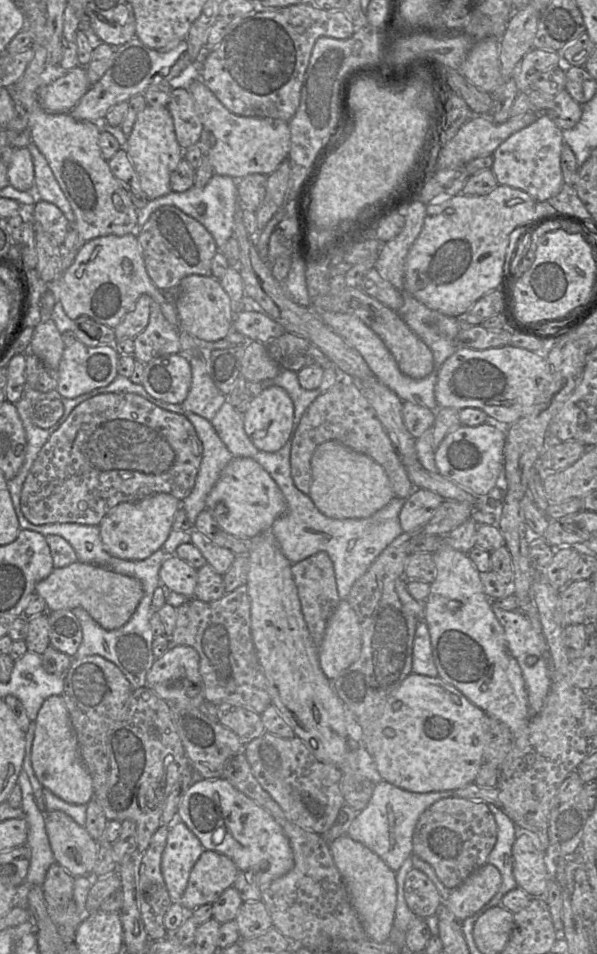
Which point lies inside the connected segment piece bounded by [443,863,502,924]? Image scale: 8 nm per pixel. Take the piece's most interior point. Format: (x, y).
(479, 888)

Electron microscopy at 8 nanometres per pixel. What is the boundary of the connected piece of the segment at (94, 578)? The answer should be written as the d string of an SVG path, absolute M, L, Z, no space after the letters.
M76 561L62 568L54 568L50 575L35 587L46 602L46 612L81 607L104 629L114 630L126 624L135 612L143 587L134 577L116 573L97 564Z

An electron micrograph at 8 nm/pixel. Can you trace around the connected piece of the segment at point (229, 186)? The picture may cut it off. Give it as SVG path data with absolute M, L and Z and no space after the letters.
M214 173L204 187L192 186L183 192L170 191L163 196L148 200L143 208L137 209L137 227L143 226L157 208L164 205L175 206L200 222L214 238L219 250L233 235L234 214L238 202L237 180Z

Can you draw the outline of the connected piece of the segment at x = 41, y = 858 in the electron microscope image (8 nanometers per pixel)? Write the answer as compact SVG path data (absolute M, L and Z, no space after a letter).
M21 769L17 779L17 783L19 784L22 791L22 801L20 807L23 810L23 818L25 818L27 823L26 845L31 851L31 860L28 868L28 873L24 881L14 888L14 906L28 908L28 892L30 888L33 886L42 886L47 871L49 867L55 862L55 859L50 847L48 835L45 828L44 813L39 809L35 801L31 783L24 769Z

